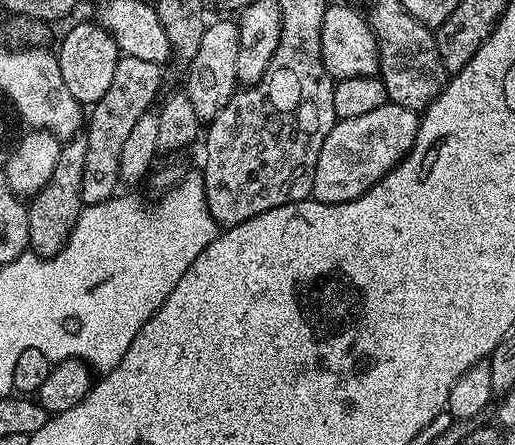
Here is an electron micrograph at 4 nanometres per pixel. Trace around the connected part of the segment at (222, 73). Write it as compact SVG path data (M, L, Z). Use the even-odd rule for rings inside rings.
M217 18L208 25L200 39L199 48L195 50L193 60L187 65L189 77L183 84L183 91L191 98L191 106L195 106L195 114L203 122L208 122L227 106L234 92L238 91L237 63L239 62L239 30L237 20L233 18Z

